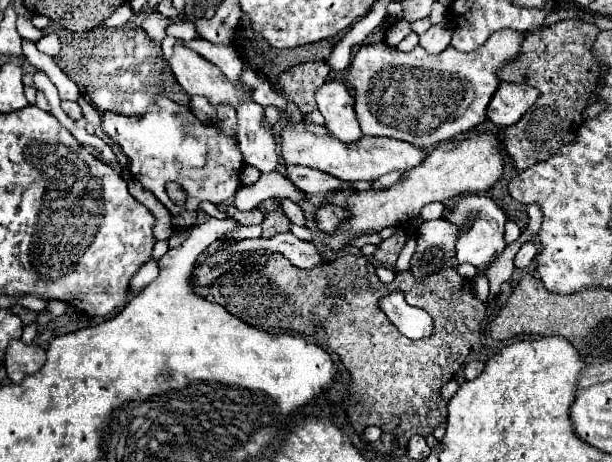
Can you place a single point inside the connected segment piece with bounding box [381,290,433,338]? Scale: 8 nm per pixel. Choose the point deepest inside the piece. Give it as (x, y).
(414, 323)

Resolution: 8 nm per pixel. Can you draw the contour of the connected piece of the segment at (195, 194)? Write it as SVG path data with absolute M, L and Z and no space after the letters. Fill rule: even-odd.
M161 96L143 116L135 116L135 118L129 118L129 116L121 116L121 114L113 114L113 112L105 112L103 114L103 132L115 142L121 146L121 152L129 158L129 172L135 180L139 180L147 190L151 190L157 200L161 204L165 204L165 208L175 216L179 212L185 212L185 210L199 210L199 204L209 200L213 204L223 204L223 202L229 202L233 198L233 194L237 192L237 188L241 186L239 182L239 174L243 170L243 156L239 152L239 144L227 136L223 136L215 126L205 126L201 124L189 108L185 106L179 106L175 104L173 100ZM173 180L173 182L179 182L181 188L185 190L187 194L187 202L183 206L177 206L169 200L169 196L165 194L165 184Z

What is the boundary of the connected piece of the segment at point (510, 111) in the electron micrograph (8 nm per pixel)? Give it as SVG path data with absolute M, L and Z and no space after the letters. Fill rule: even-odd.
M501 82L497 92L493 94L487 116L493 124L505 128L521 120L521 116L535 104L539 98L539 90L527 84L509 84Z

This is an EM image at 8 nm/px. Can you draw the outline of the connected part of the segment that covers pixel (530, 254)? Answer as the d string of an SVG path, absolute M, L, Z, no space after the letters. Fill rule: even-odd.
M523 242L523 246L519 248L519 252L517 252L515 258L513 258L515 268L519 268L519 270L527 268L527 266L531 264L531 260L535 258L535 252L537 252L537 248L535 248L531 242Z

